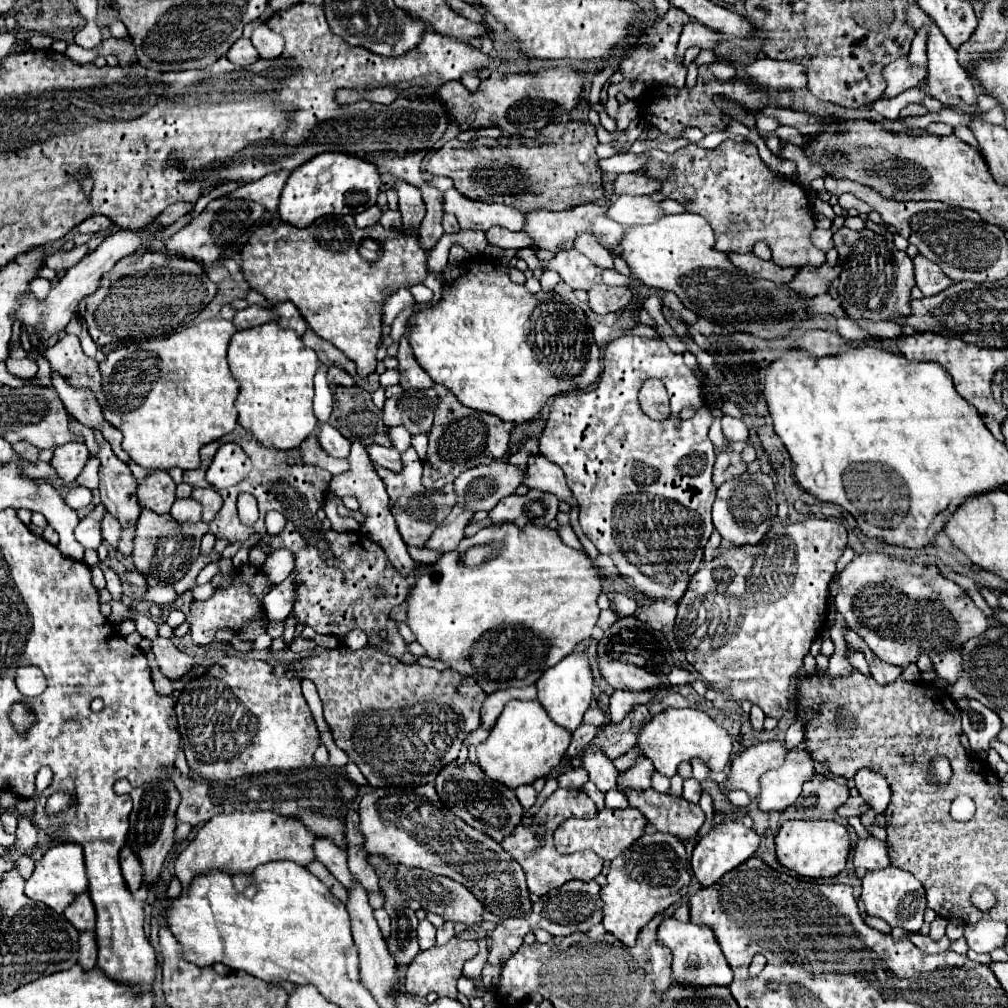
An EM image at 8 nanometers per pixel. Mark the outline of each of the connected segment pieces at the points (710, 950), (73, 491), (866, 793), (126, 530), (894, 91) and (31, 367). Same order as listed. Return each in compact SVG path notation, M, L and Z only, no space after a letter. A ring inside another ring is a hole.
M665 919L657 931L657 939L673 953L673 983L689 983L697 987L729 987L733 981L733 971L727 965L723 951L709 927L695 925L691 921L681 923L677 919Z
M75 485L75 487L69 489L69 493L67 493L67 497L65 497L65 503L67 503L71 509L81 509L81 507L85 507L85 505L91 503L91 491L85 489L85 487Z
M859 769L855 773L855 787L859 791L859 795L865 799L865 803L869 803L875 813L885 813L889 799L891 799L891 787L887 783L887 777L881 775L879 771L873 769Z
M127 525L121 529L121 539L119 539L119 551L123 555L129 555L131 553L131 541L133 541L133 533L135 533L135 527L137 525Z
M907 59L893 61L883 69L883 79L885 79L887 87L885 87L881 97L883 99L897 97L905 89L915 87L917 83L921 83L921 79L925 79L925 75L927 75L927 71L921 71L919 67L909 67Z
M25 357L25 359L7 359L7 369L21 377L21 379L35 379L37 375L37 361L31 359L31 357Z

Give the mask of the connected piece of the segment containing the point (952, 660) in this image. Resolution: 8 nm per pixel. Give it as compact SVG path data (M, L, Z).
M951 653L951 655L935 655L931 657L933 665L935 665L935 673L945 679L949 685L957 683L963 675L963 659L959 653Z

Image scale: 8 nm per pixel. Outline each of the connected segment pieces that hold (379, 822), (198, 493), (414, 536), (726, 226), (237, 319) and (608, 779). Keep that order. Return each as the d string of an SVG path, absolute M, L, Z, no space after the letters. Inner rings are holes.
M431 783L419 785L419 787L385 787L385 789L373 789L367 793L367 797L359 803L359 831L363 833L363 849L367 855L379 855L389 863L401 863L407 867L427 869L433 875L445 875L453 877L453 881L459 881L465 885L487 911L491 911L497 917L523 917L531 911L533 903L529 899L529 891L525 885L525 873L521 871L519 863L509 857L501 849L499 843L495 843L489 835L485 835L479 829L473 829L463 819L457 819L449 809L443 807L443 803L437 799L435 787Z
M195 489L191 493L193 499L197 499L203 507L203 515L201 515L201 521L211 521L213 515L221 509L221 495L217 495L217 491L211 491L211 489Z
M411 447L411 451L401 453L401 459L405 463L401 473L391 473L389 469L383 469L383 467L375 467L375 471L379 473L379 477L385 483L385 489L389 493L389 507L397 521L397 529L399 529L403 541L407 545L423 547L425 539L429 539L429 535L433 533L433 527L437 527L437 523L441 523L441 519L445 519L445 515L449 515L449 511L455 505L453 485L445 485L441 491L433 493L421 483L421 471L423 471L421 467L423 465L421 465L415 449Z
M727 139L715 149L689 143L671 153L669 165L665 159L649 155L647 163L637 173L645 173L659 181L661 187L657 193L665 199L679 201L687 211L705 217L715 231L717 251L751 253L757 241L765 241L779 267L821 267L825 263L825 253L811 243L815 219L805 189L797 181L773 175L761 161L753 143Z
M249 305L247 309L241 309L235 313L233 317L233 325L237 329L251 329L251 327L257 327L257 325L263 325L267 321L273 321L275 315L265 309L265 307L259 307L259 305Z
M597 745L595 747L585 747L585 751L581 755L581 761L583 761L583 767L589 771L589 779L597 785L597 789L607 793L609 789L615 787L617 769L601 747L597 747Z

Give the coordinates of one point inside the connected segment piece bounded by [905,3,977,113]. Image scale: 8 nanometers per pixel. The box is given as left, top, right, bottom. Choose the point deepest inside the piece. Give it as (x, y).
(948, 81)

